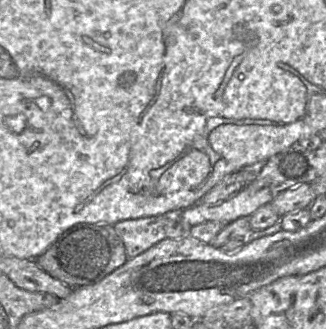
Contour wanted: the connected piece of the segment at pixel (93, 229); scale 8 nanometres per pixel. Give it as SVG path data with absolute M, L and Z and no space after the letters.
M75 224L36 258L41 269L72 289L101 281L127 260L124 243L110 224Z

